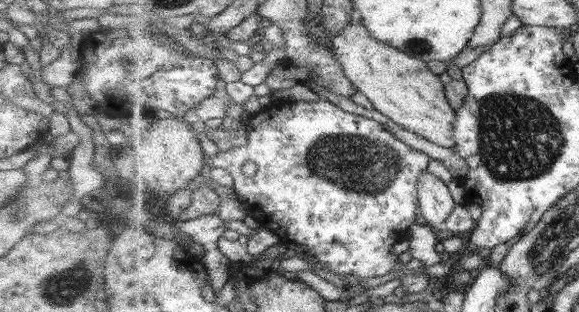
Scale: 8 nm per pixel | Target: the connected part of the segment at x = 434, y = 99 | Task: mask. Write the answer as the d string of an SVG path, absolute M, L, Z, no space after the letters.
M358 16L332 39L332 48L345 76L378 112L439 146L451 149L456 146L454 124L458 118L457 109L448 100L445 84L438 74L429 70L427 62L371 37L371 31Z

